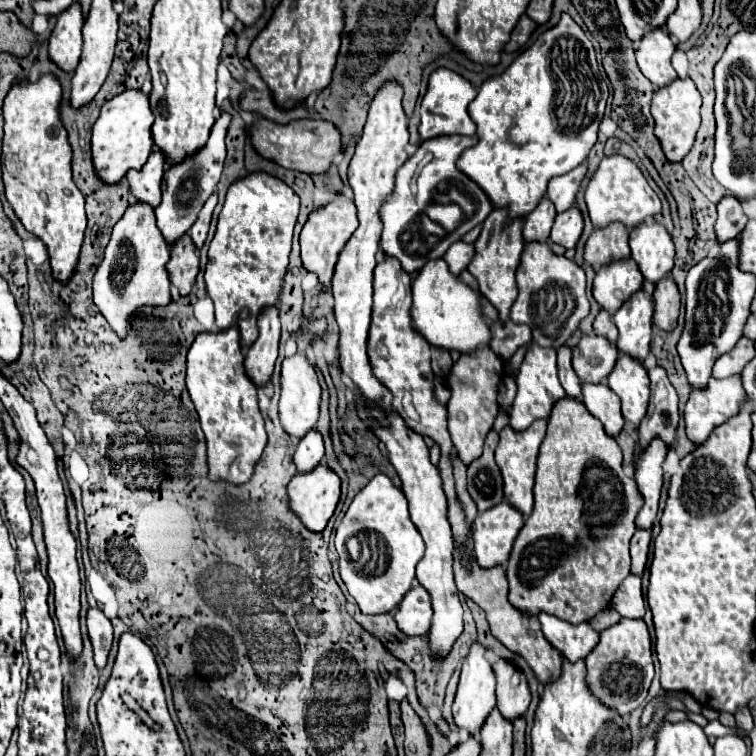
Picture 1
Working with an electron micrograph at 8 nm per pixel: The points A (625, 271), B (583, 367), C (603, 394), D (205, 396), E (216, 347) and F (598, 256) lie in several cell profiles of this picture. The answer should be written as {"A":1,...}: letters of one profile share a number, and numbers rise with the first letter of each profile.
{"A":1,"B":2,"C":3,"D":4,"E":4,"F":5}

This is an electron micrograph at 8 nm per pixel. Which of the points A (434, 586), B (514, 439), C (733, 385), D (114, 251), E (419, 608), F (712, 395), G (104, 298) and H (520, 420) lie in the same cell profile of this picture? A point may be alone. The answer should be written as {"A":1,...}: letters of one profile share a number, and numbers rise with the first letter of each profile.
{"A":1,"B":2,"C":3,"D":4,"E":5,"F":3,"G":4,"H":6}

